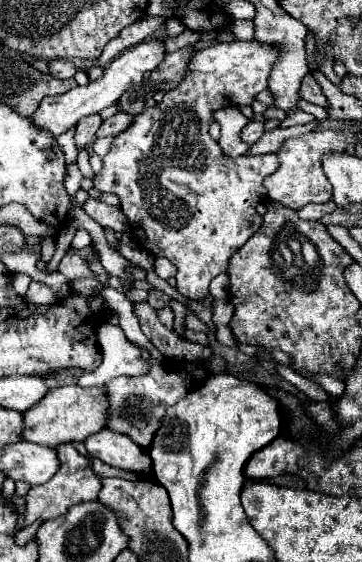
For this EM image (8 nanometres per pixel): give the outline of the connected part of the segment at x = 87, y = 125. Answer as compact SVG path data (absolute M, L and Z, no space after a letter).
M98 113L86 115L82 121L78 121L78 125L76 125L76 145L84 147L84 149L90 147L90 143L96 137L96 131L98 131L100 123L102 123L102 117Z

